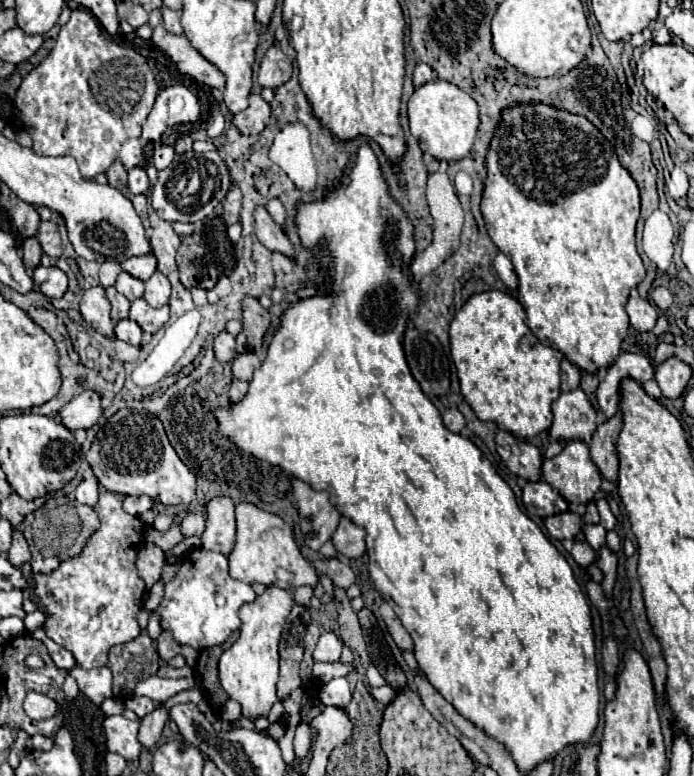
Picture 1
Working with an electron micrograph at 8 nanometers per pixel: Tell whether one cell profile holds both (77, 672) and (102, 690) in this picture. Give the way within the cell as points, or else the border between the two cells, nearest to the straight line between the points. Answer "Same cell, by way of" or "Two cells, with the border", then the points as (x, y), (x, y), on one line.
Same cell, by way of (90, 680)

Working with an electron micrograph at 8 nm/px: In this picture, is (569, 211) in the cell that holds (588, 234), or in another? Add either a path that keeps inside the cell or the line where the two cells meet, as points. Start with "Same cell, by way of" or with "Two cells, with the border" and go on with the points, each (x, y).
Same cell, by way of (578, 221)

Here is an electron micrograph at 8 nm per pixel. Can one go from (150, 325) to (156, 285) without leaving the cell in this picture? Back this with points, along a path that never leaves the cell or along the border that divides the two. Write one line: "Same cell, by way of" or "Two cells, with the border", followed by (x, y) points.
Two cells, with the border (143, 298), (150, 305), (152, 305), (152, 307), (161, 307), (169, 304)

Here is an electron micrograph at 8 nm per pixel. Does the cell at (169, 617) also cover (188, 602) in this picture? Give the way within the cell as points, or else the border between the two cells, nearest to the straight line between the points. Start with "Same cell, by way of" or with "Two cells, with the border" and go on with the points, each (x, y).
Same cell, by way of (178, 611)

